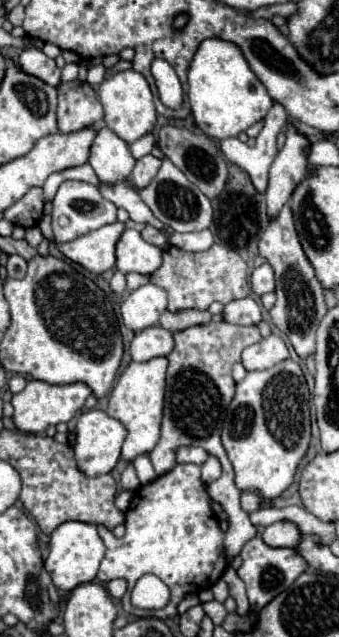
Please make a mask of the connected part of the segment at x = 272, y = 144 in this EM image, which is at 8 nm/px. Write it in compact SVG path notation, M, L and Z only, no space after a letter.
M274 102L266 114L266 124L256 138L256 146L236 146L236 138L226 138L220 142L222 154L236 166L248 172L256 190L264 192L268 186L268 168L276 156L276 136L286 124L286 110Z

